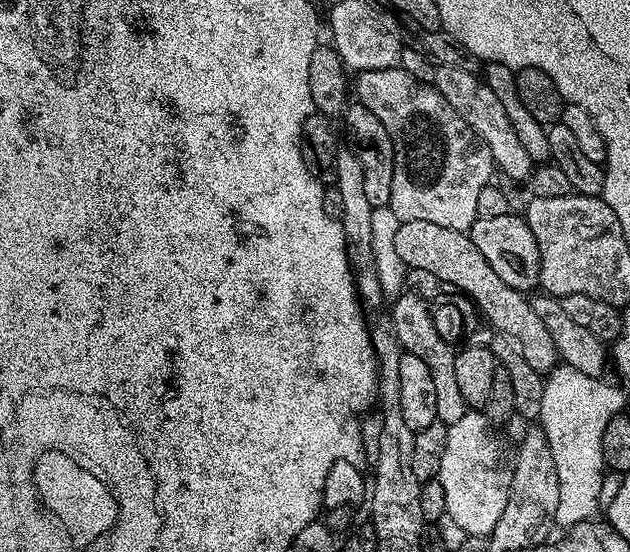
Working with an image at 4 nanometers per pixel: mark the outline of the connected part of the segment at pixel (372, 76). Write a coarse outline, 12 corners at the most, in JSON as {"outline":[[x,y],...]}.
{"outline":[[360,70],[354,97],[393,140],[400,222],[470,231],[496,173],[429,82]]}

